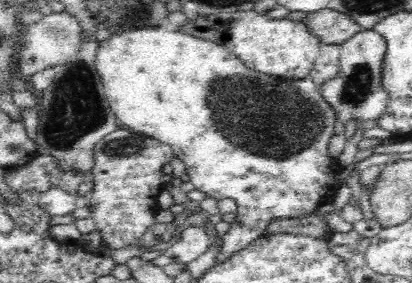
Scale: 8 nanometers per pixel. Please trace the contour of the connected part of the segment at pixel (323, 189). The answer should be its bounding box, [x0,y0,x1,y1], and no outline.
[95,26,344,259]

